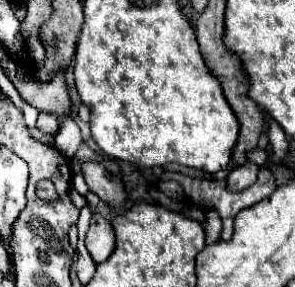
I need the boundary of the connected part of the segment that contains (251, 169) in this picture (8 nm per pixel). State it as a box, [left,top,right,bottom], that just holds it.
[228,162,258,190]

